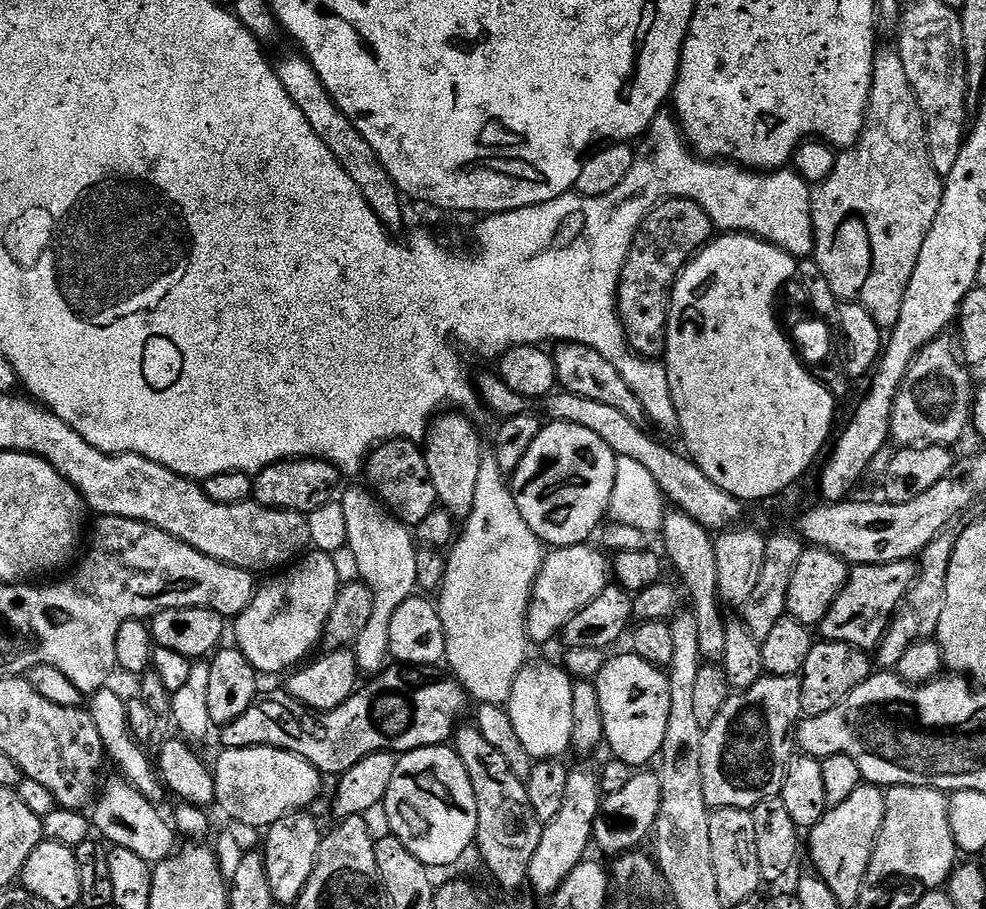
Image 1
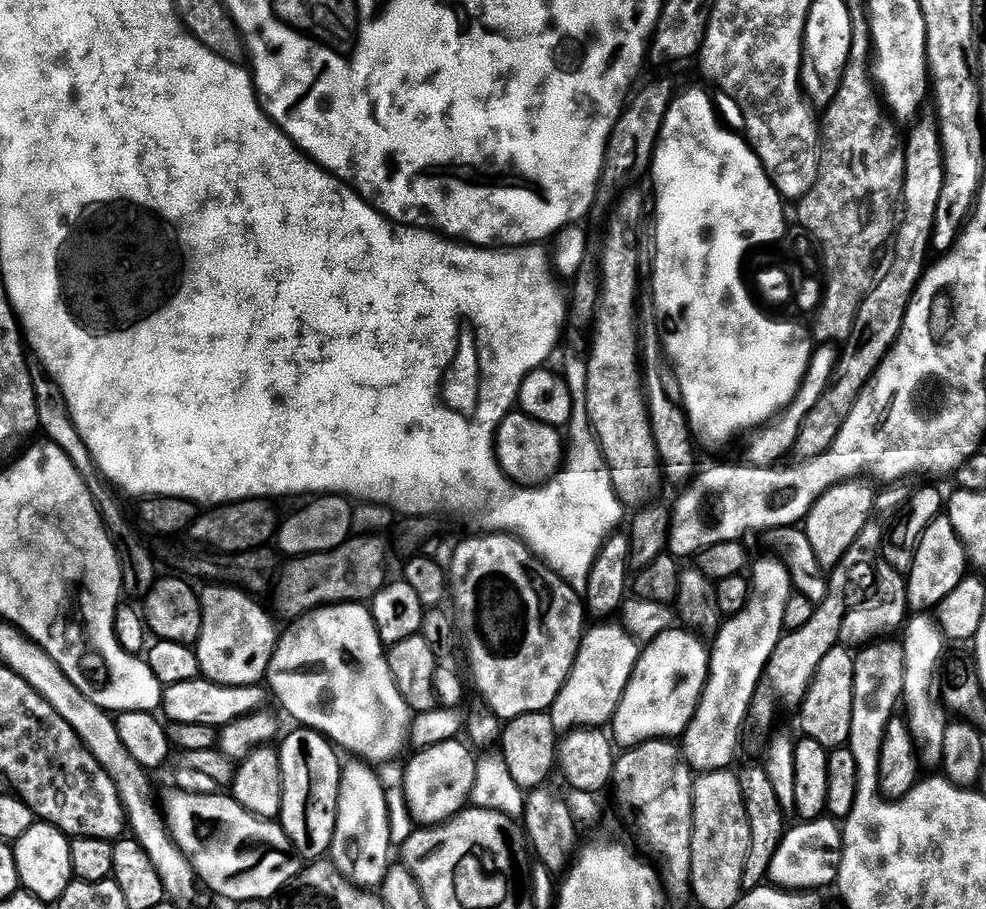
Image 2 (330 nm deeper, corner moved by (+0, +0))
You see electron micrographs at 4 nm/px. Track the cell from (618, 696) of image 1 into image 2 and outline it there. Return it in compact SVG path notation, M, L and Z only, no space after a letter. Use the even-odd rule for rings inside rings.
M673 626L647 641L641 651L636 672L618 710L612 715L610 735L621 749L633 748L647 740L683 737L696 717L708 682L710 648L699 640L701 637L695 631L679 627Z

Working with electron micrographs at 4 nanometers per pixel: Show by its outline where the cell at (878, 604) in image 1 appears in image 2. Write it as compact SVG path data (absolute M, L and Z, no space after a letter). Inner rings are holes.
M941 514L930 522L926 528L926 534L918 542L918 550L914 558L914 566L906 574L908 581L908 607L913 613L924 614L929 610L936 610L941 602L962 582L970 568L968 551L964 548L950 518L946 514Z

